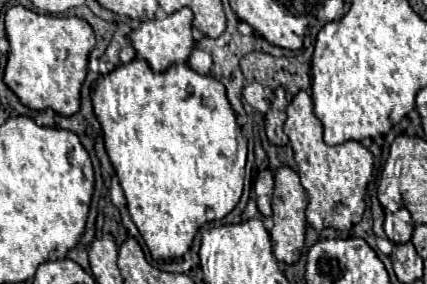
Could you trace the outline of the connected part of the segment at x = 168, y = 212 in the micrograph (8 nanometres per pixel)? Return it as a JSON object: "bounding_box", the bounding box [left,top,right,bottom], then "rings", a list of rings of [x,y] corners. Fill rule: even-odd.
{"bounding_box":[92,58,248,260],"rings":[[[134,58],[98,78],[92,90],[92,104],[102,124],[110,162],[126,194],[128,212],[148,244],[152,258],[174,260],[184,256],[198,228],[206,222],[222,220],[232,212],[243,193],[248,142],[236,124],[224,84],[212,76],[194,72],[188,64],[172,64],[164,74],[156,74],[146,60]]]}

